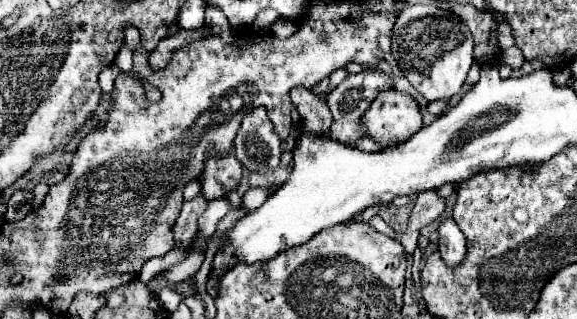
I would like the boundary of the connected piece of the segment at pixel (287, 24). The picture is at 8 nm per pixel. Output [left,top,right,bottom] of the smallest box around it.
[271,18,297,38]

